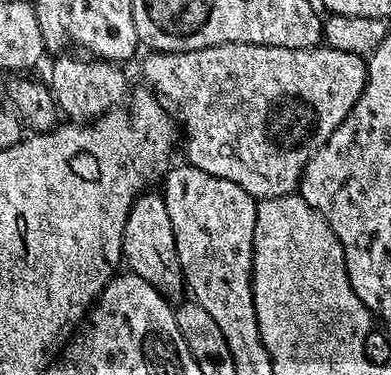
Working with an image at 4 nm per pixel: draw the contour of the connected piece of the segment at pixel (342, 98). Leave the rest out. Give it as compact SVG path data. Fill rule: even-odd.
M228 42L218 46L208 46L202 50L188 50L187 52L149 52L142 64L141 70L145 73L154 91L174 111L181 113L180 121L183 123L183 146L185 142L185 154L188 165L199 168L203 172L211 172L211 176L219 176L223 180L231 180L239 184L253 198L264 200L266 198L282 198L288 194L294 193L300 187L301 177L305 175L309 161L331 140L331 134L339 124L353 111L355 104L361 99L361 93L365 90L365 83L369 80L369 68L366 59L360 54L351 52L339 52L331 50L328 46L322 44L315 46L311 50L303 48L279 48L278 46L260 46L259 44L247 44L246 42Z

